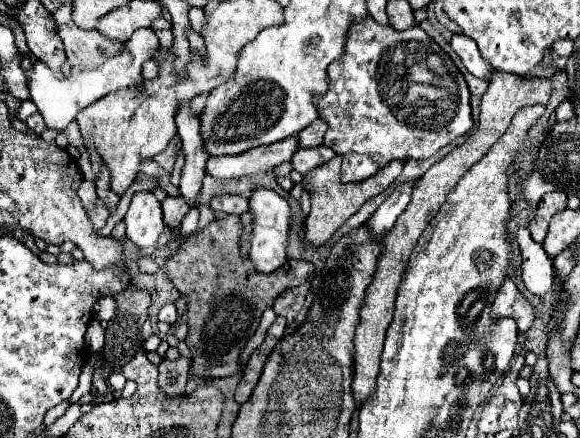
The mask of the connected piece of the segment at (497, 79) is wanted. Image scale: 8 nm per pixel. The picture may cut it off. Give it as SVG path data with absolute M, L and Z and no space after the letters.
M493 70L493 76L489 80L489 88L481 98L481 114L479 114L479 128L469 134L465 144L457 146L453 152L449 152L443 160L439 160L431 170L427 170L419 182L413 188L413 198L407 206L407 210L397 218L393 230L385 236L385 250L379 258L377 272L373 282L367 288L365 304L361 308L361 320L355 332L355 374L353 374L353 396L355 402L365 402L375 392L375 382L379 374L379 360L381 350L385 342L385 330L391 324L393 316L393 304L397 298L397 288L403 278L403 270L407 268L409 254L413 246L417 244L421 232L427 228L427 224L435 218L443 202L447 200L447 194L457 186L457 182L463 178L463 174L479 162L487 150L497 142L497 138L509 128L511 118L517 110L531 104L547 104L551 96L551 80L549 78L519 78L517 74L503 74L501 70Z

